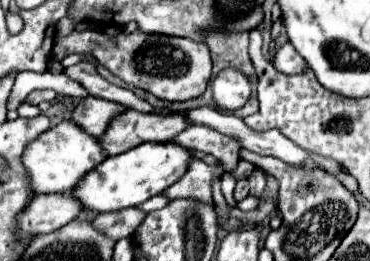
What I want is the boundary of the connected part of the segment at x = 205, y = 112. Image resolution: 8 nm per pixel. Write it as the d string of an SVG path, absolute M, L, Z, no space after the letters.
M200 106L200 108L192 108L192 110L184 110L182 114L186 116L186 120L188 120L190 124L202 124L202 126L210 126L210 128L214 128L214 130L222 130L224 136L234 138L242 148L246 148L246 150L250 150L250 152L256 152L256 154L262 154L262 156L274 156L274 158L280 158L280 160L284 160L286 164L292 164L292 166L298 166L300 162L312 158L312 160L318 162L324 170L328 170L328 172L332 172L332 174L334 174L334 172L342 172L342 168L340 168L334 160L308 154L306 150L302 150L300 146L296 146L292 140L284 138L278 130L254 132L254 130L250 130L250 128L244 124L244 120L240 120L240 118L236 118L236 116L232 116L232 114L222 114L222 112L218 112L216 108L210 108L210 106Z

